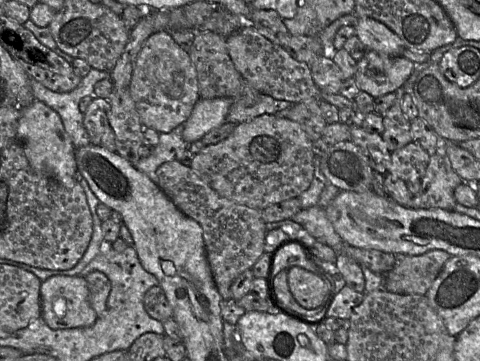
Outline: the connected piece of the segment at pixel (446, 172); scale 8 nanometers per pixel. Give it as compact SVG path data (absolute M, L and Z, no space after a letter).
M432 154L421 179L421 190L412 197L410 208L454 210L457 203L454 191L462 182L445 155Z

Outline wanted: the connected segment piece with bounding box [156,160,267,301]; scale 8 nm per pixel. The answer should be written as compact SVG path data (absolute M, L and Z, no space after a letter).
M173 160L157 169L158 187L187 217L200 224L206 257L216 287L224 301L231 300L234 280L254 264L265 252L266 223L262 210L235 203L219 195L190 167Z

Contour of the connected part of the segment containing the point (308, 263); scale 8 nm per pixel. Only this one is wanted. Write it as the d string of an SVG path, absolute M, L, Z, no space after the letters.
M295 241L278 251L274 257L273 269L267 279L269 296L275 307L283 309L283 305L278 301L275 293L273 280L274 277L282 270L289 269L291 267L301 267L323 278L325 283L330 288L331 296L331 282L326 277L324 271L314 262L314 259L310 256L305 244L301 241Z

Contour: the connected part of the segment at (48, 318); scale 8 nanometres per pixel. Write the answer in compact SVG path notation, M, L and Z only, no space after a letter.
M54 276L40 286L41 317L53 330L90 327L98 314L89 301L85 278Z

